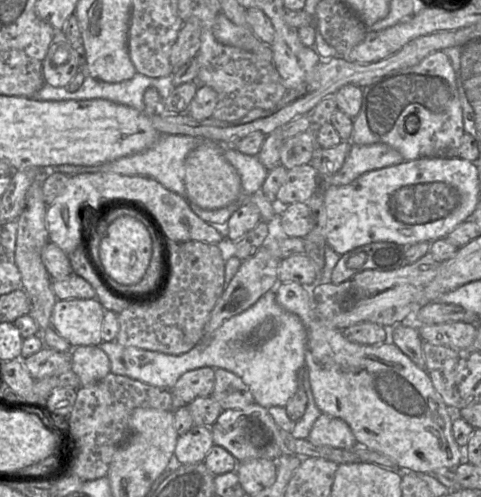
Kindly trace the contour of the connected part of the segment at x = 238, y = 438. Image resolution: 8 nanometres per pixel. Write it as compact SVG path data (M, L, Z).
M253 402L244 409L223 410L211 426L214 445L226 449L238 463L257 458L275 460L286 452L285 440L287 433L280 429L268 408Z

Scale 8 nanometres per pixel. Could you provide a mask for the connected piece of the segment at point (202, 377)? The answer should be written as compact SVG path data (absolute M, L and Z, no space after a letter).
M201 367L182 374L170 392L189 404L197 397L211 396L214 383L215 369Z

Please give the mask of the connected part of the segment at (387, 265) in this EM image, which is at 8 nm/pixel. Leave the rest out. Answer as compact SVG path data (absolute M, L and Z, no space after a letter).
M372 242L350 252L358 252L347 261L347 267L361 273L365 270L392 271L407 265L406 250L409 246L394 242Z

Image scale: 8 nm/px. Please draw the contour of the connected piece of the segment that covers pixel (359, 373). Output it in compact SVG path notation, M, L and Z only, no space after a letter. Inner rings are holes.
M278 283L276 301L286 311L297 315L307 331L305 366L314 401L322 414L342 419L350 427L359 446L390 457L400 468L432 474L440 468L455 469L462 463L462 451L453 436L453 420L436 392L426 370L418 367L395 344L361 345L347 340L341 330L329 327L318 315L310 288L299 283Z

